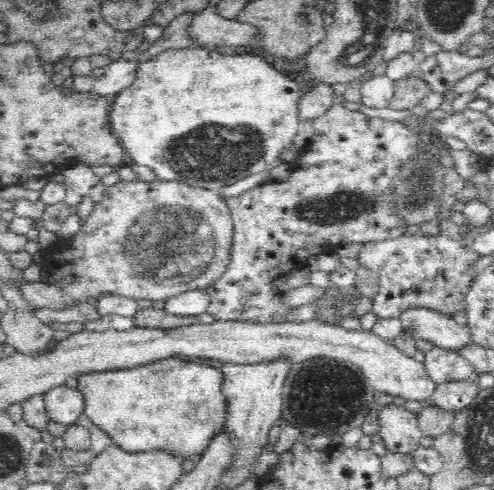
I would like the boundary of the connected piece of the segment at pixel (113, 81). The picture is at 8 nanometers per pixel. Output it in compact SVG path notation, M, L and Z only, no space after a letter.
M130 58L113 61L105 68L105 74L98 78L91 92L111 99L134 82L140 64L139 60Z

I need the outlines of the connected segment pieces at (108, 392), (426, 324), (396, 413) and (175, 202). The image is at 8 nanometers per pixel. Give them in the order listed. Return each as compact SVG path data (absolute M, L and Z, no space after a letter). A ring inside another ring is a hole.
M172 355L131 367L82 373L76 379L77 389L86 397L86 416L94 425L110 434L113 444L124 450L143 451L160 447L189 457L195 452L204 452L210 441L223 432L225 398L221 391L223 374L219 368Z
M408 310L399 321L404 331L410 330L416 338L428 340L442 348L458 351L476 344L468 328L458 324L452 317L435 311Z
M394 403L380 407L378 434L388 453L411 454L420 446L423 432L417 418L417 413Z
M137 179L120 181L107 187L102 200L93 206L81 229L50 253L44 252L43 263L74 301L89 298L96 305L102 294L121 294L129 298L166 300L189 290L206 289L224 276L230 266L233 223L219 192L193 187L178 181Z

